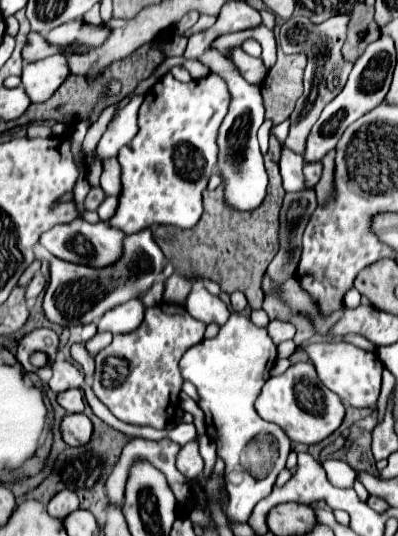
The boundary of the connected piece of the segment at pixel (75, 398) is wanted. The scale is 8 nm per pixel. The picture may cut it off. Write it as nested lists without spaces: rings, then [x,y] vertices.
[[[68,389],[64,393],[58,393],[58,403],[68,413],[82,413],[86,409],[86,401],[84,401],[82,389]]]

